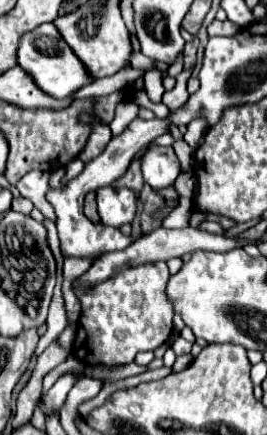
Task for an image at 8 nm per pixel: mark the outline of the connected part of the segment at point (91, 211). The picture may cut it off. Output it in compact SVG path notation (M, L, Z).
M87 193L85 197L85 205L83 205L83 213L87 215L89 221L93 223L99 223L99 215L97 215L97 205L95 205L95 193Z

